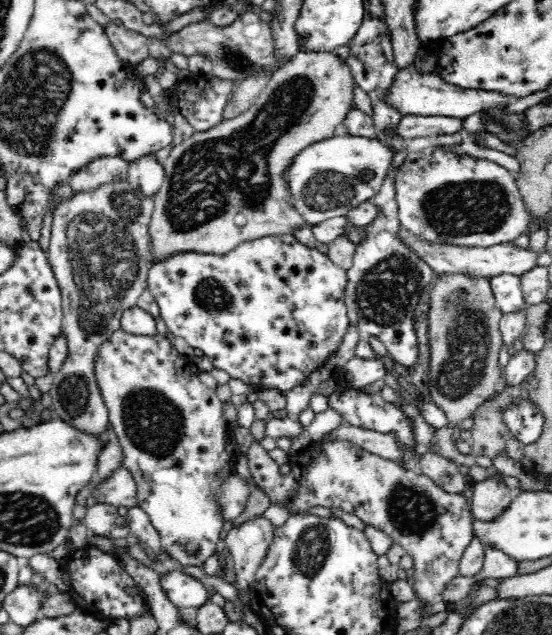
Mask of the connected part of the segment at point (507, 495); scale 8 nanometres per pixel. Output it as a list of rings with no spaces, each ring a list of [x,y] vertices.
[[[500,474],[473,482],[471,511],[476,520],[488,521],[498,517],[511,502],[512,493],[501,481]]]

